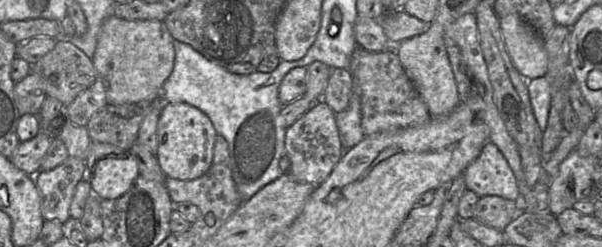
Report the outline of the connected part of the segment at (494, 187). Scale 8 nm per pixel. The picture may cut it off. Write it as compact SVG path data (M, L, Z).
M491 141L463 173L466 188L479 197L499 196L518 201L519 189L515 175L499 148Z

